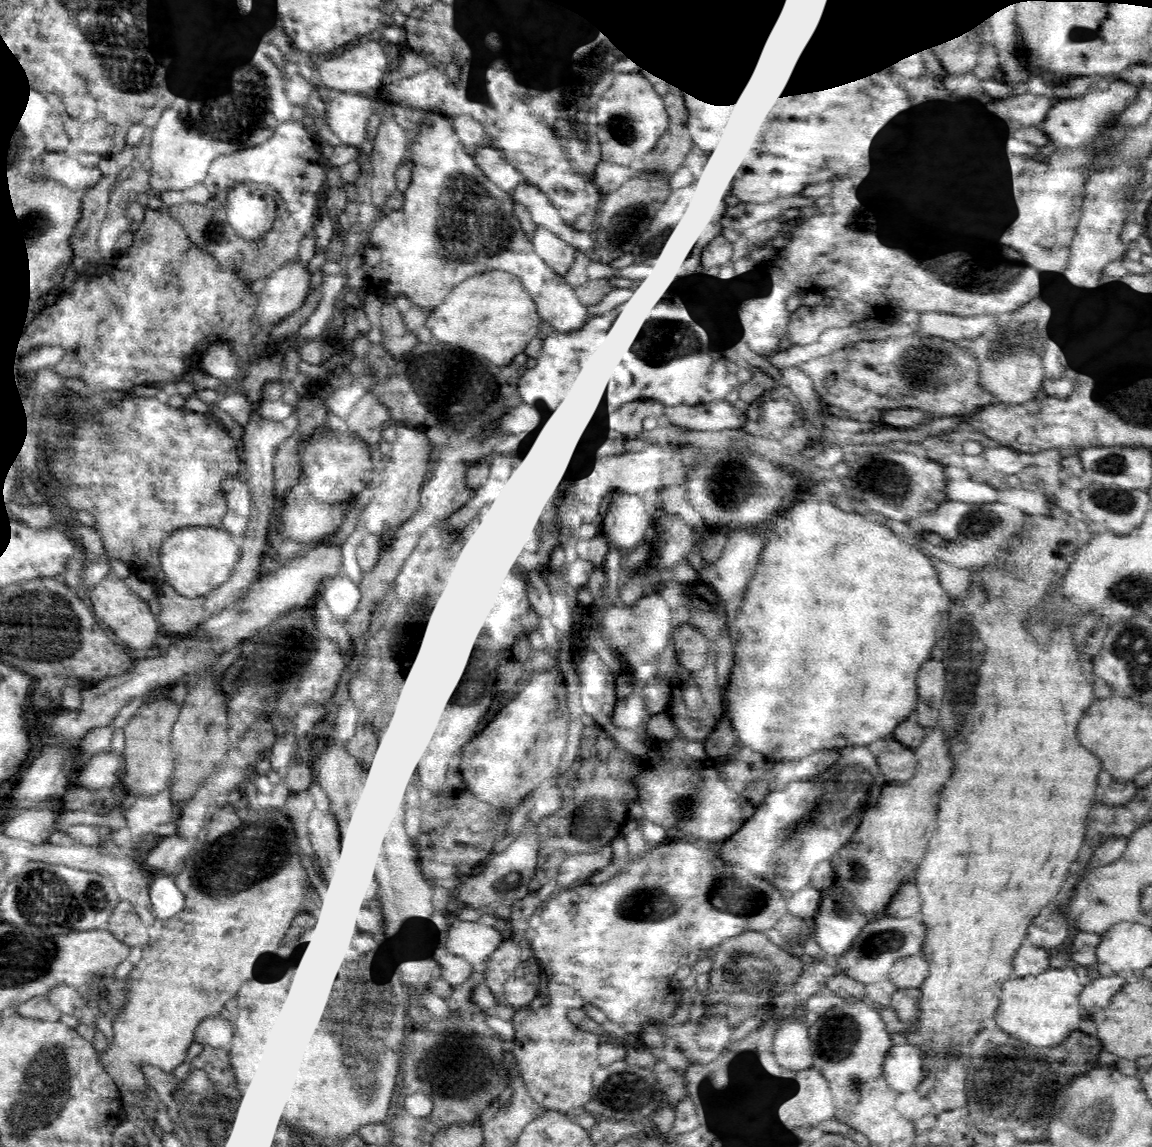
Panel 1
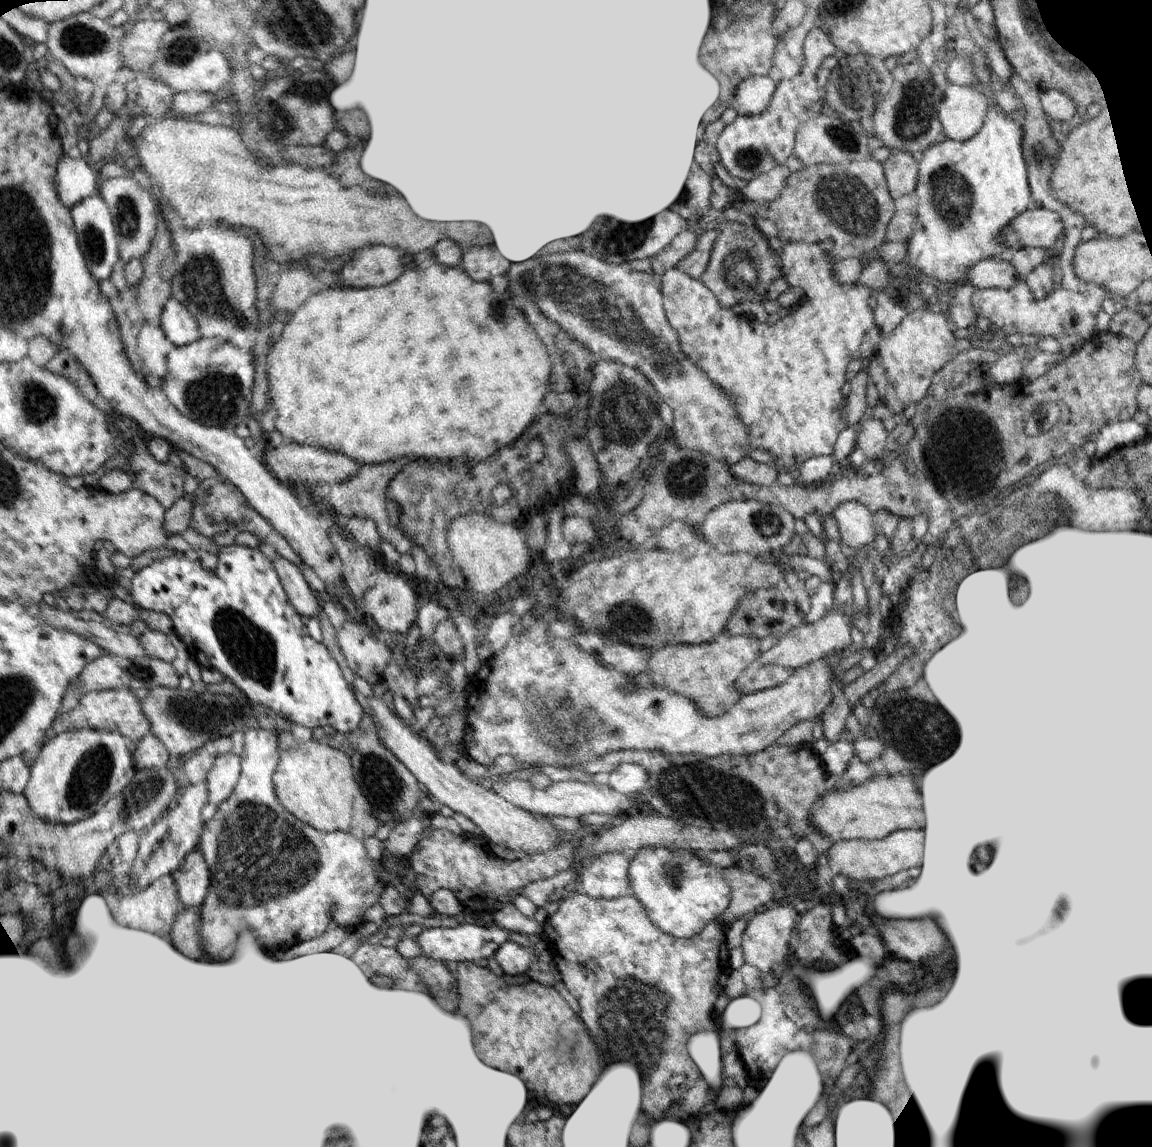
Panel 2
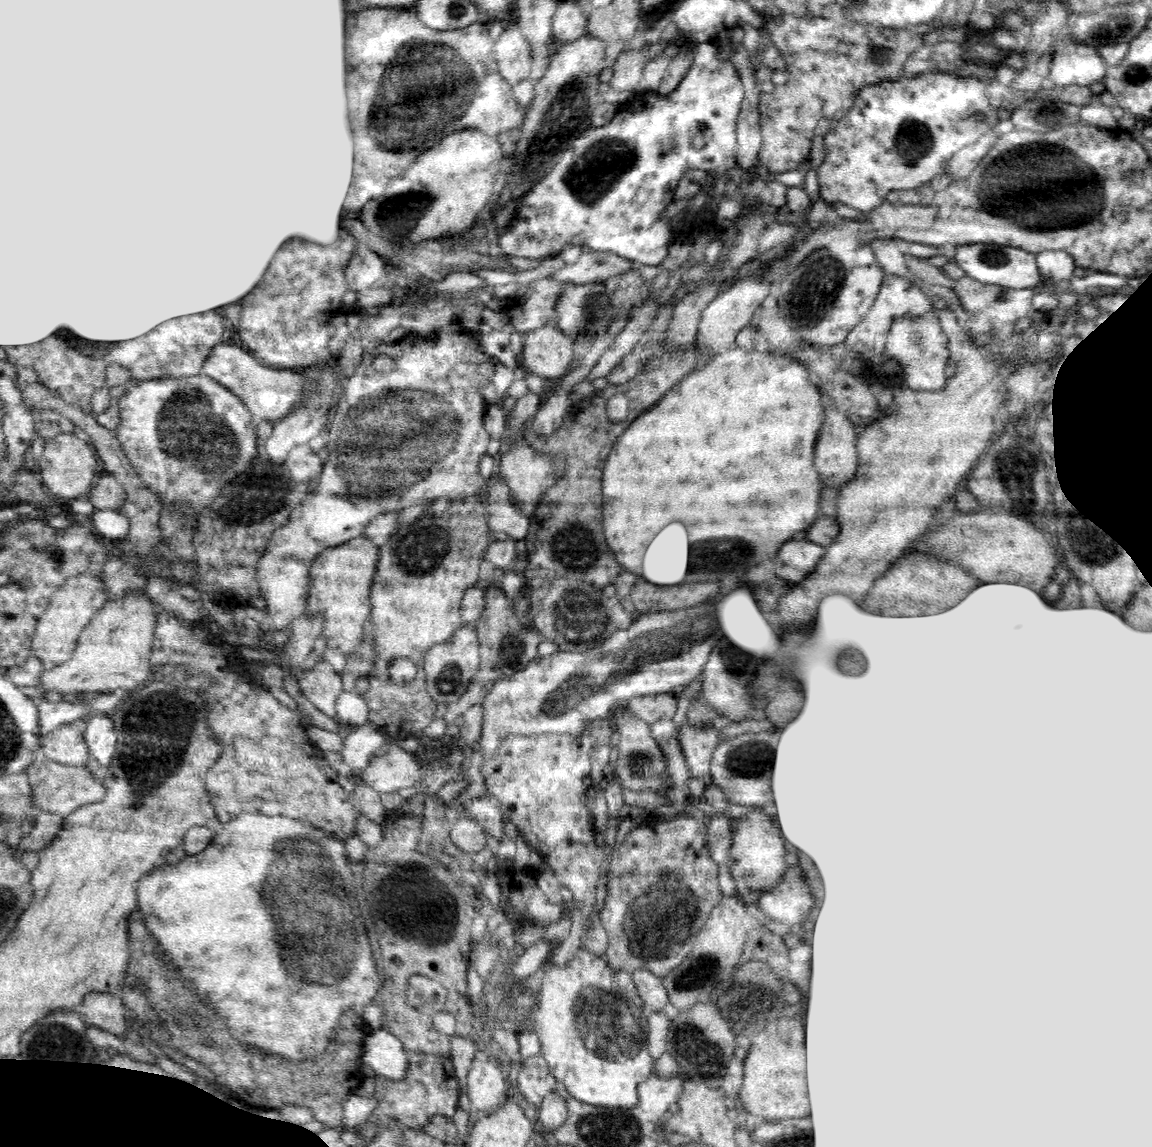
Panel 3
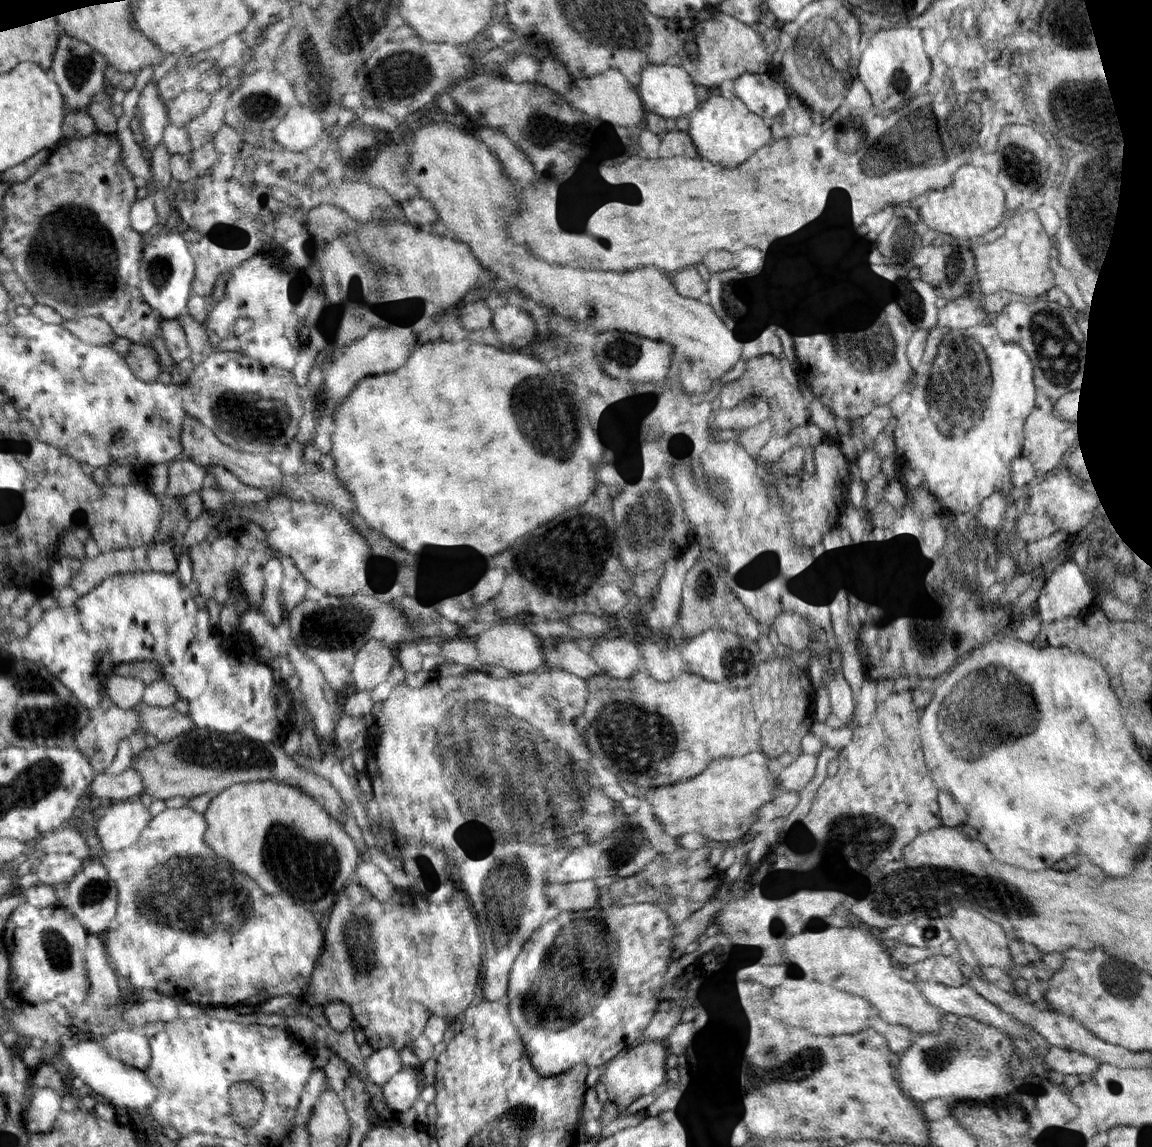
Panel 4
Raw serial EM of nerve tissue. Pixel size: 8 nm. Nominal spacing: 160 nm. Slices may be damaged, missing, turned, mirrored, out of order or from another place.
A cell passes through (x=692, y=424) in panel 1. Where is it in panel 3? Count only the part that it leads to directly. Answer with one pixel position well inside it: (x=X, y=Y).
(x=592, y=267)

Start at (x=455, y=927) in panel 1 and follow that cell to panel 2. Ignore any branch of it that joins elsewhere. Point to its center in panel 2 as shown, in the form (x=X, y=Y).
(x=857, y=525)

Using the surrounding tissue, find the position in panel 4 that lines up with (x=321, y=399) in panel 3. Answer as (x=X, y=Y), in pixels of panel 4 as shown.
(x=492, y=876)

